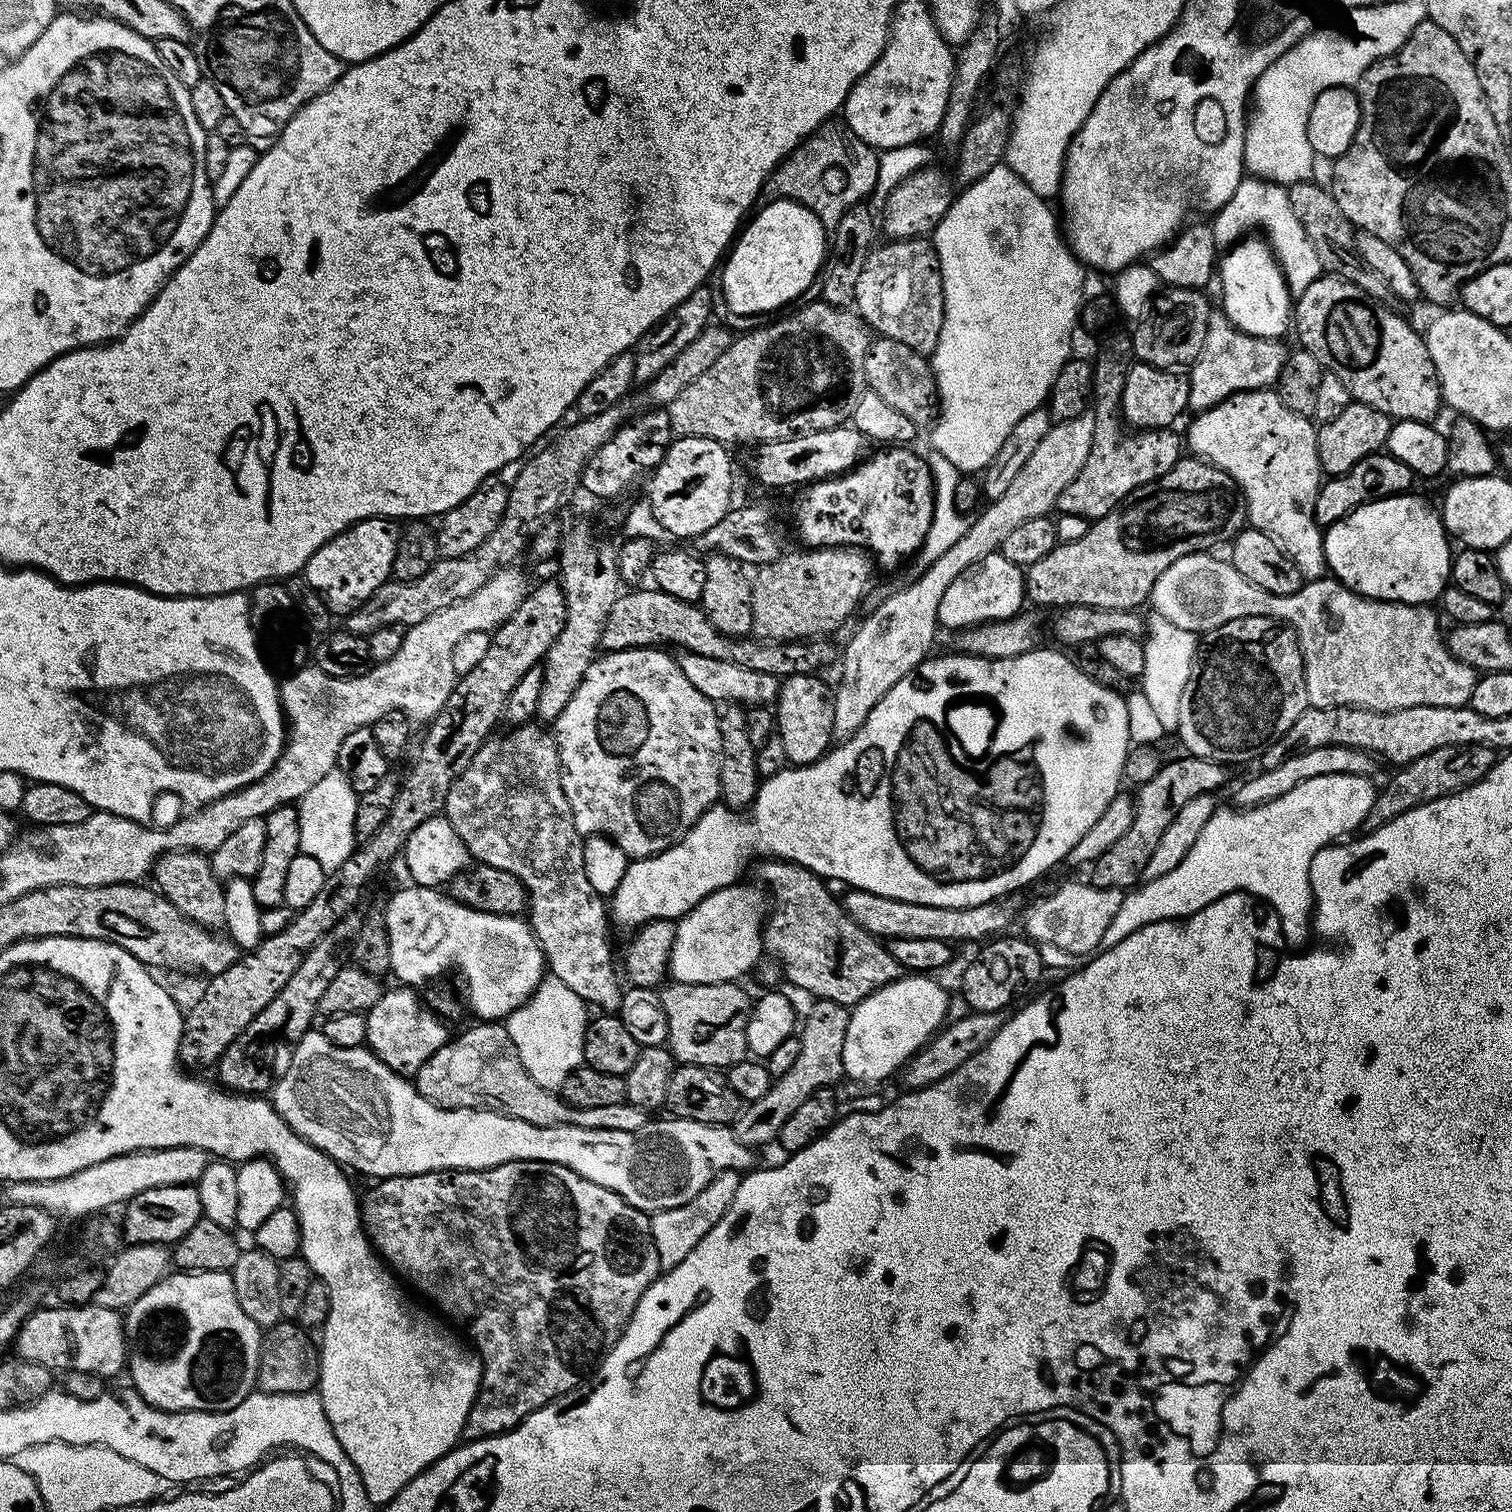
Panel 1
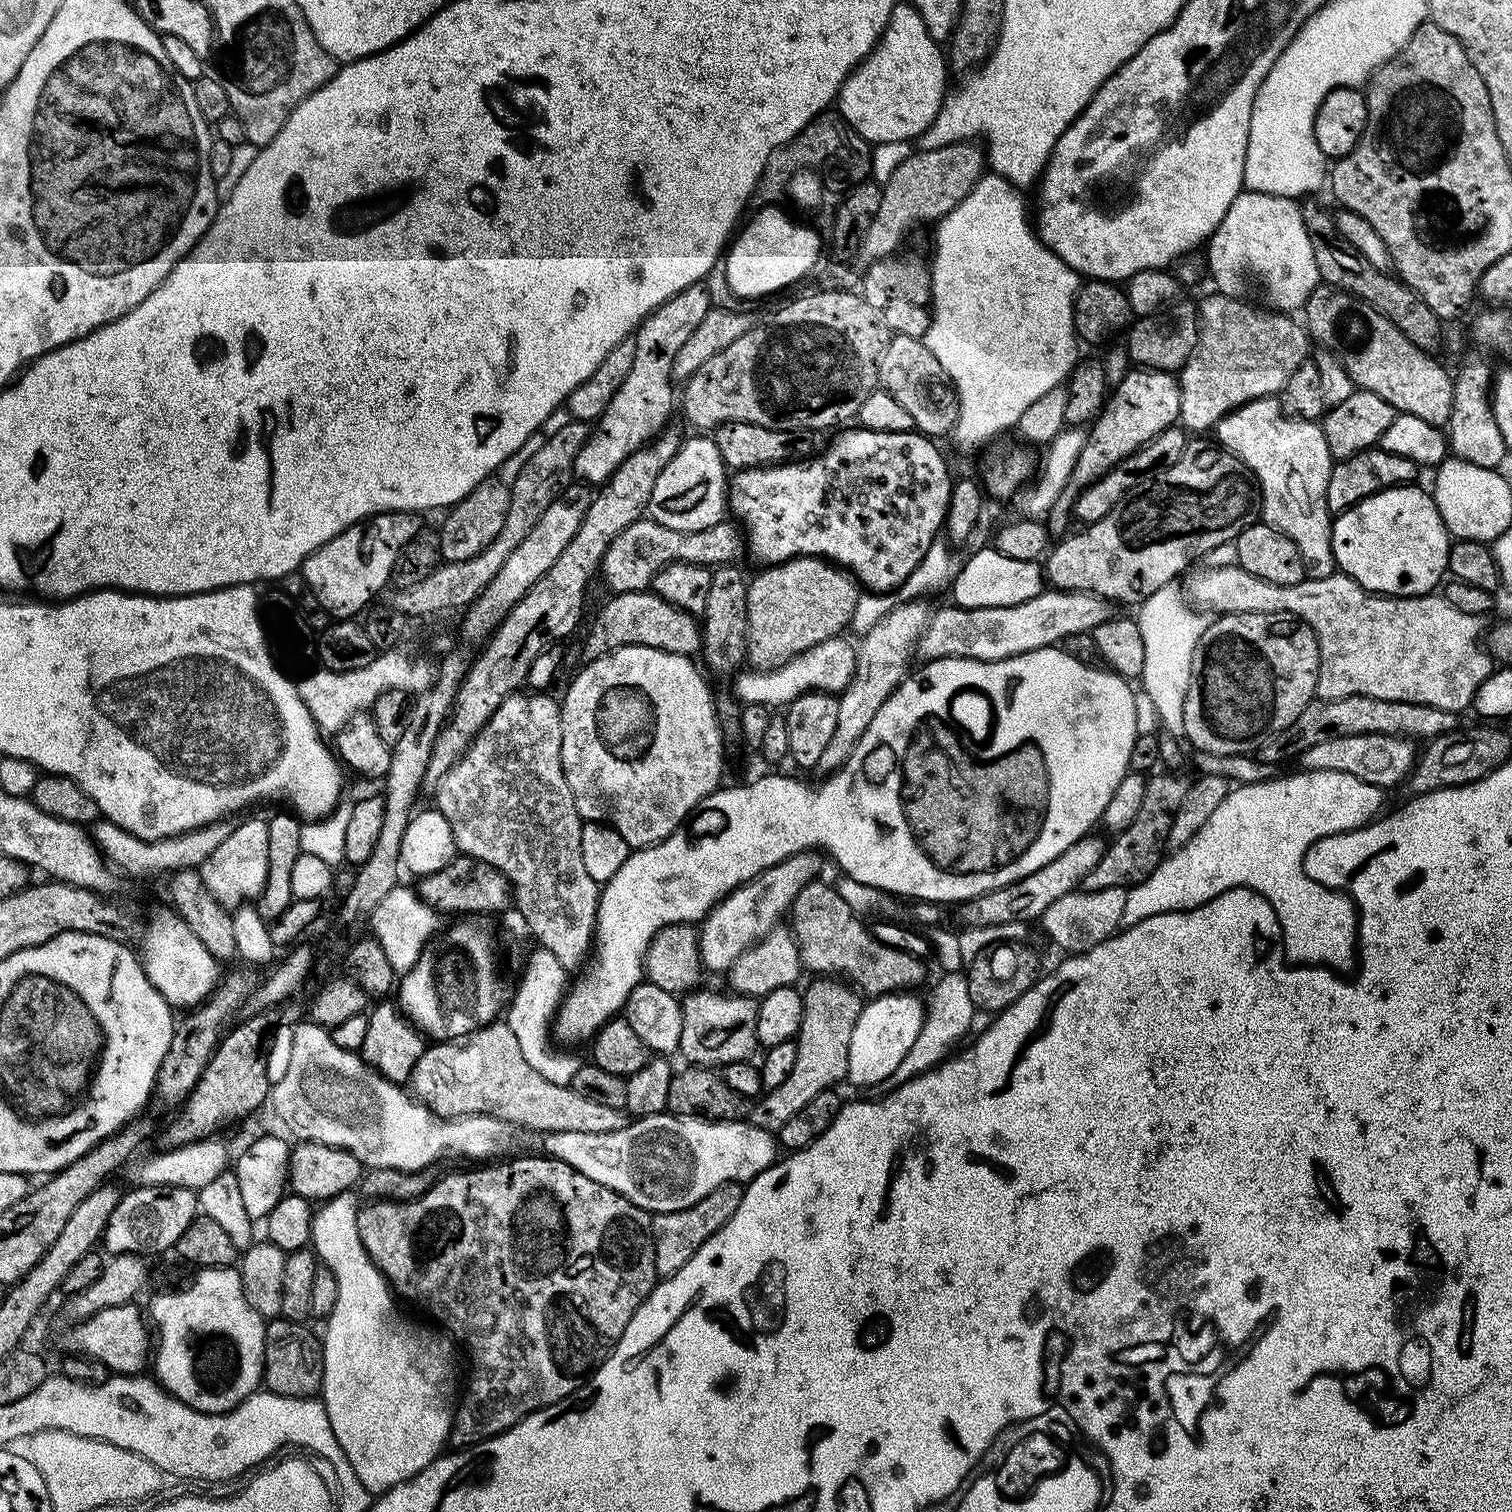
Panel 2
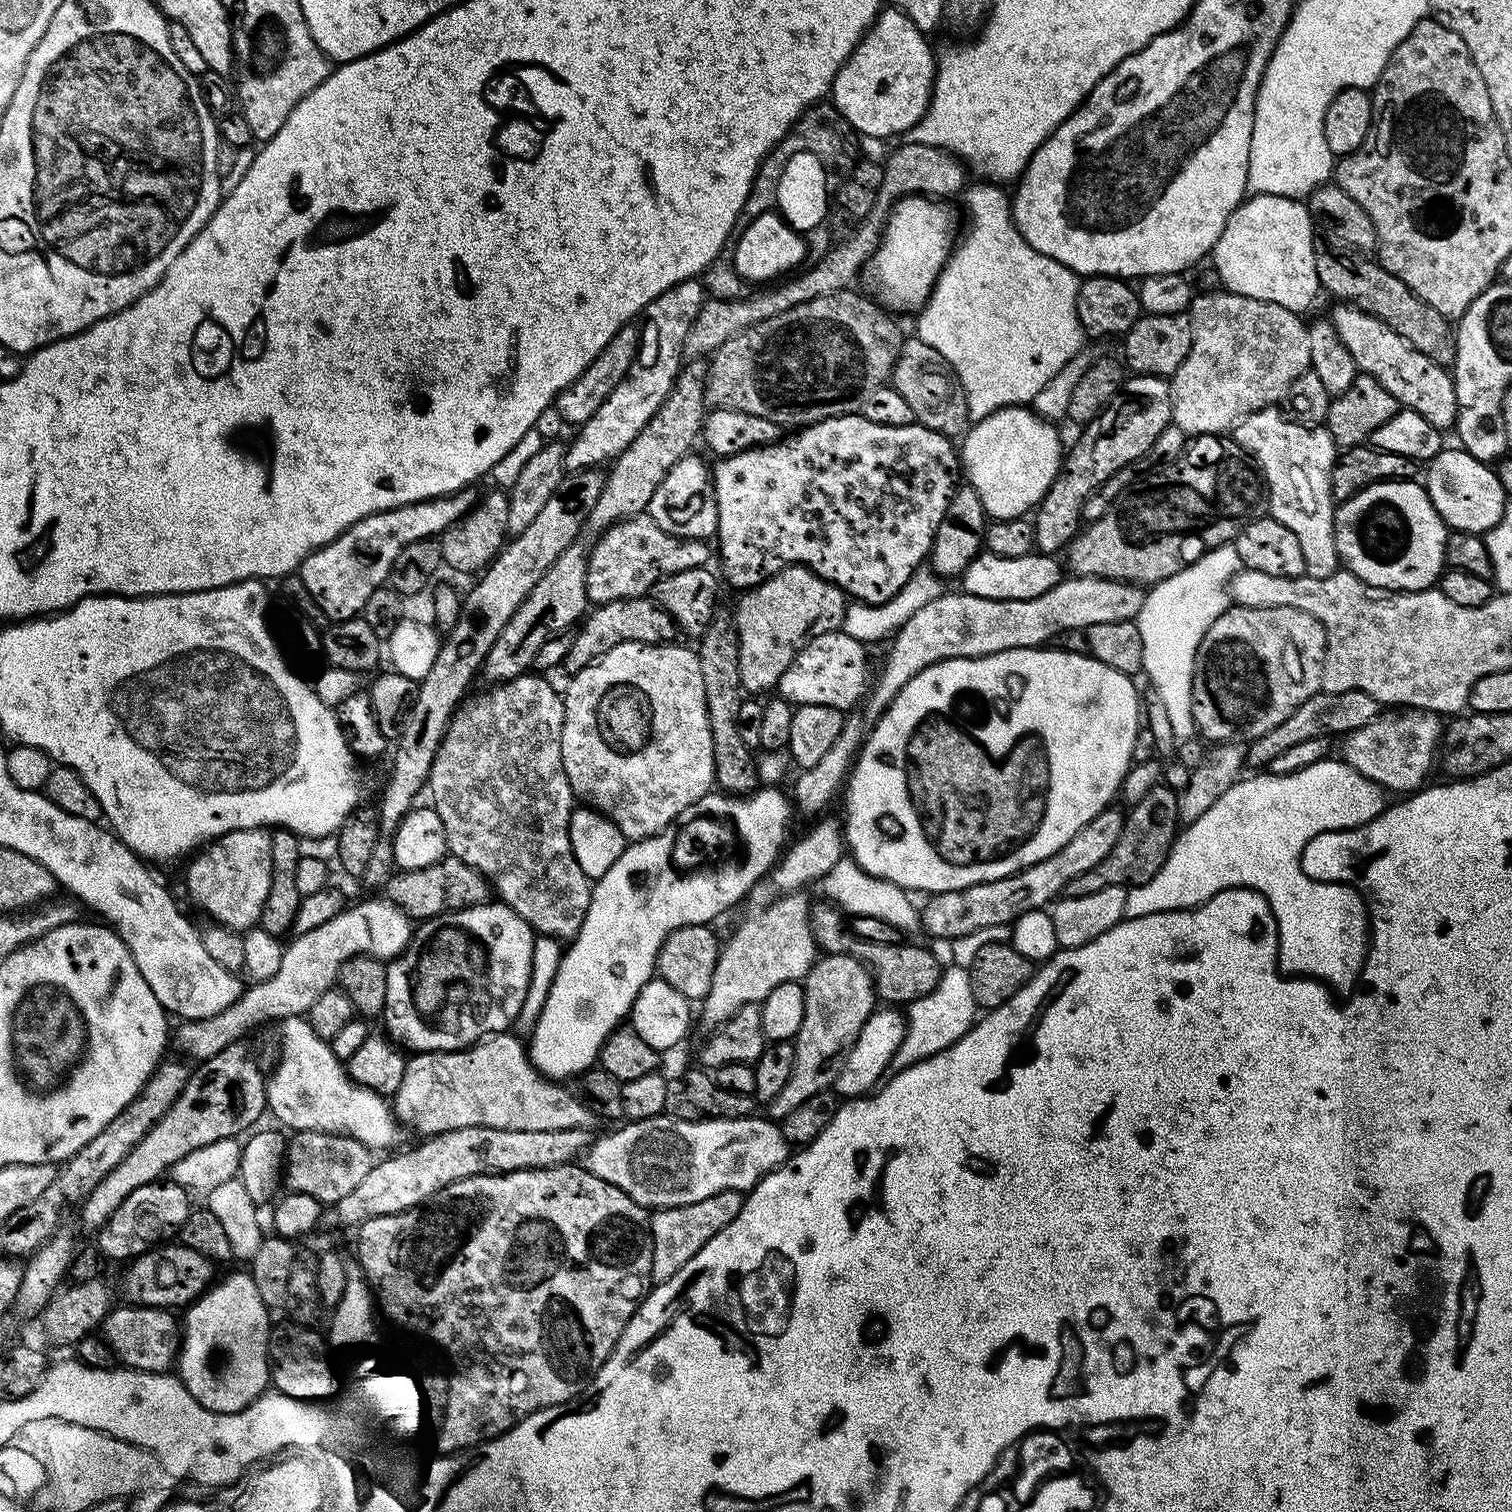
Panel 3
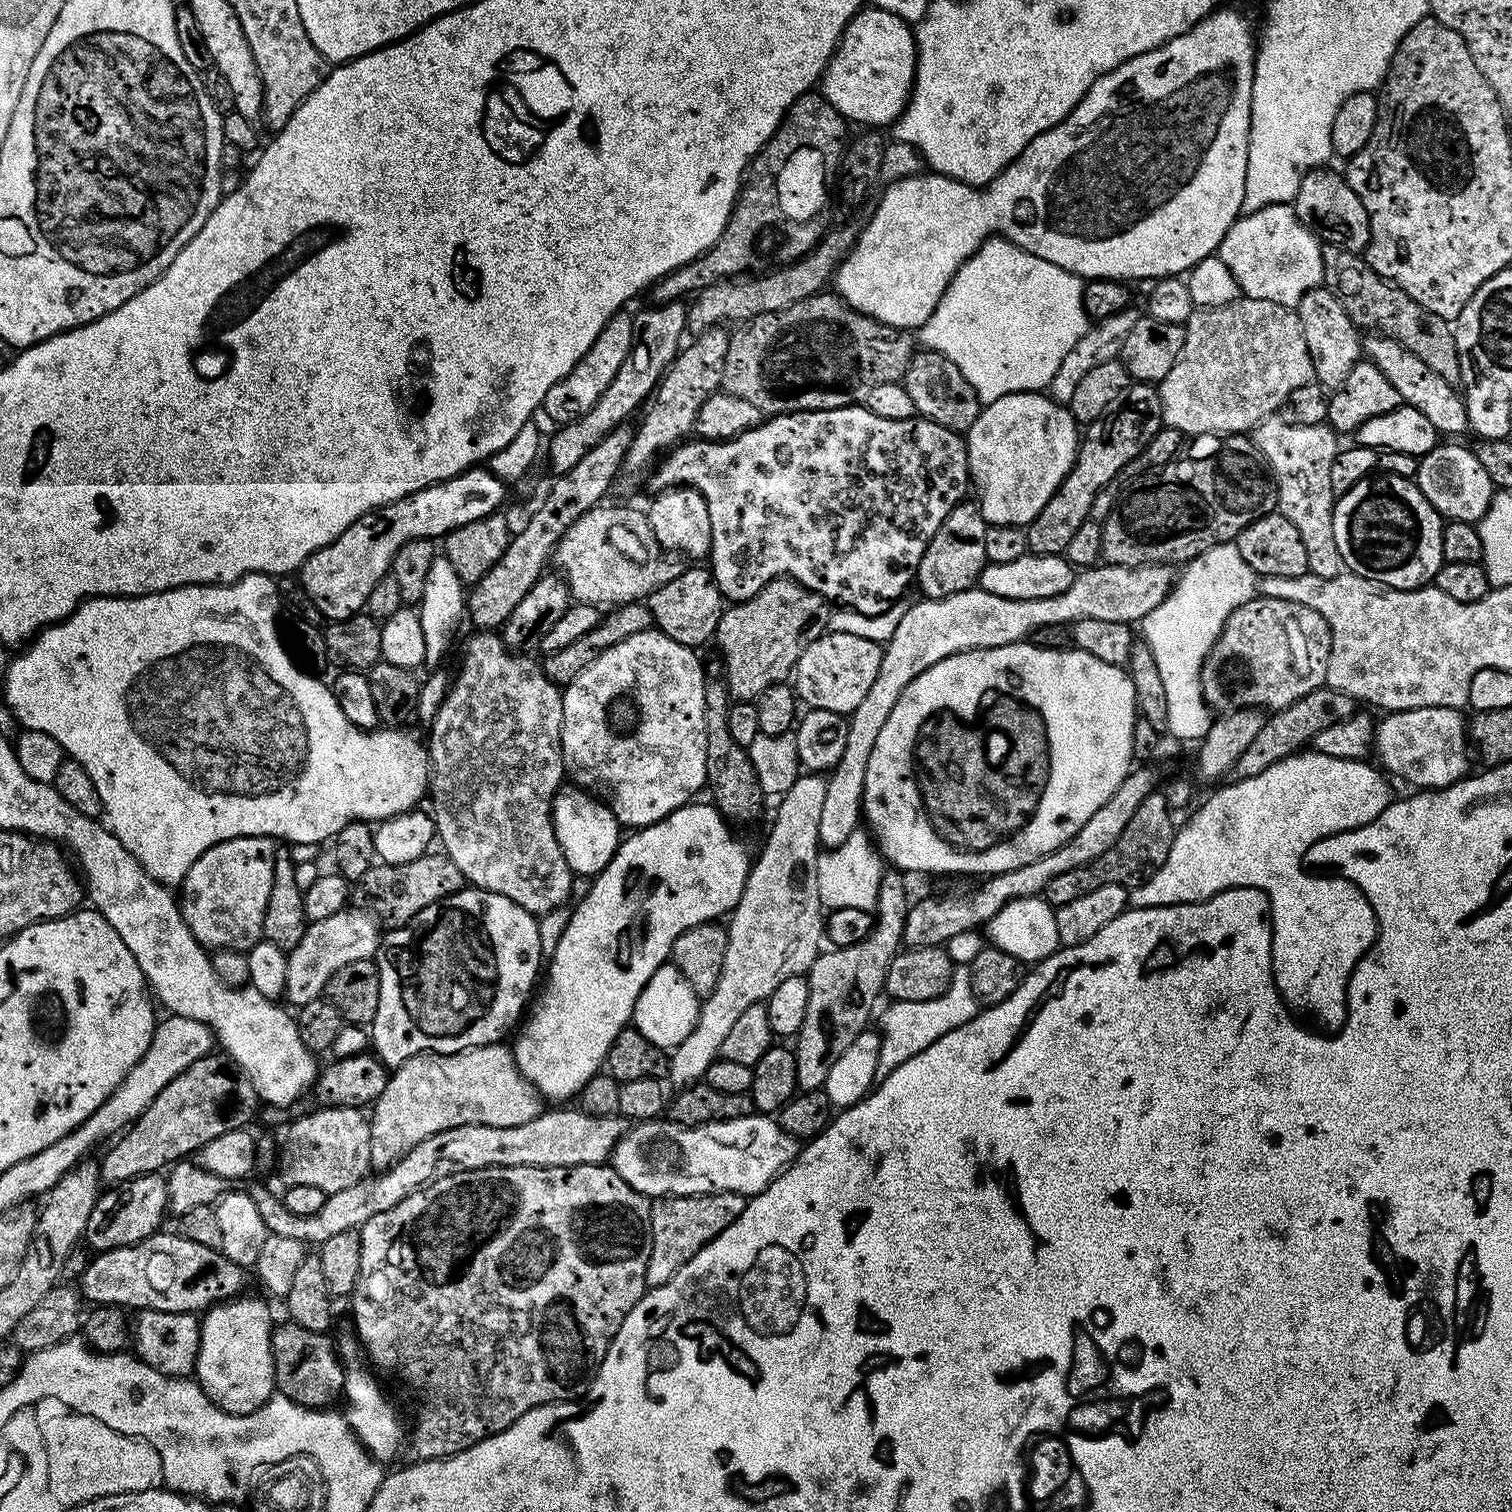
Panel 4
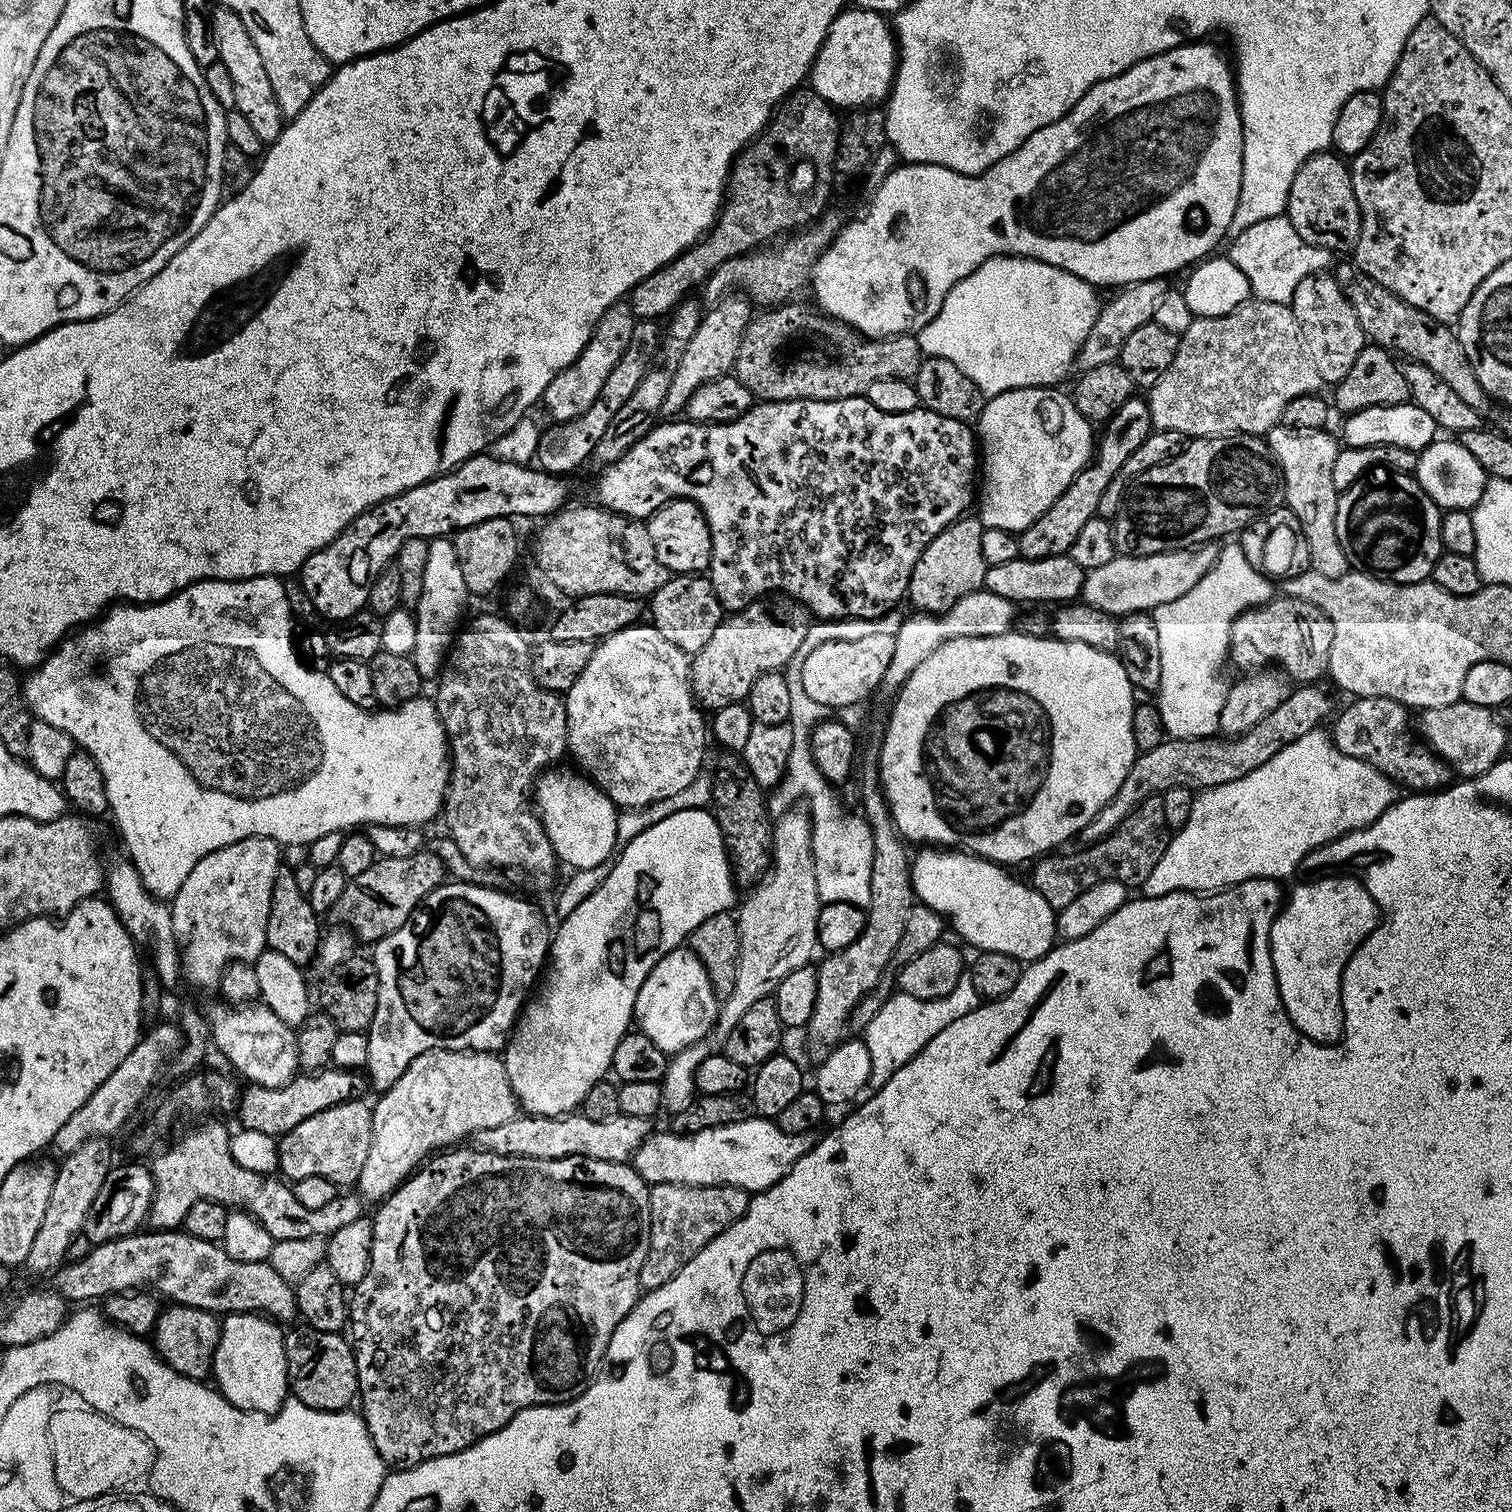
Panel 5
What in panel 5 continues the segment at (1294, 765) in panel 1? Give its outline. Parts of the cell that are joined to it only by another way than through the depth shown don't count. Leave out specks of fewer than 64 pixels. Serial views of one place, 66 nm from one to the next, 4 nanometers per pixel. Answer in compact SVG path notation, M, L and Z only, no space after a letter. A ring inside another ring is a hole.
M1462 698L1457 704L1450 706L1425 708L1419 716L1420 732L1428 739L1424 739L1427 747L1449 765L1457 777L1481 776L1505 755L1508 732L1500 725L1500 720L1496 717L1499 715L1493 709L1474 706Z

